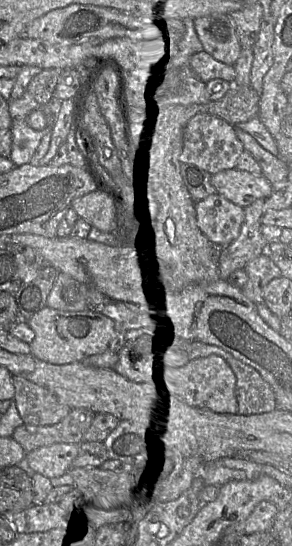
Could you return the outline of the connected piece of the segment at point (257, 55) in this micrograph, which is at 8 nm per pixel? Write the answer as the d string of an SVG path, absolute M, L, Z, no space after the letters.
M263 19L259 37L253 47L254 61L250 85L261 95L264 77L274 63L273 45L275 42L275 24Z

